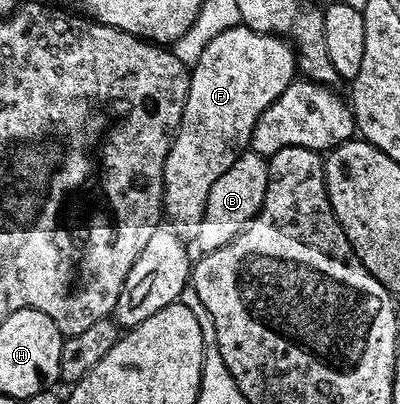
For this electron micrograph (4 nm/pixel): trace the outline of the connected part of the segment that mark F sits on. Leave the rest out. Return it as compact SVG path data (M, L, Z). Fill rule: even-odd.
M243 26L218 34L206 46L200 61L191 65L182 122L172 139L164 167L163 215L167 219L169 216L177 229L192 230L200 223L206 198L210 198L210 186L251 145L254 122L292 84L297 72L296 53L289 41Z

